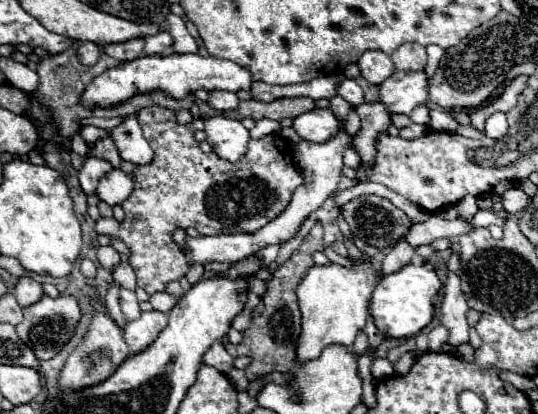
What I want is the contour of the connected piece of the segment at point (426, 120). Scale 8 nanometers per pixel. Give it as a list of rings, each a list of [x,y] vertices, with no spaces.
[[[422,104],[416,110],[412,110],[410,120],[412,122],[418,122],[418,124],[430,124],[430,106],[428,104]]]

